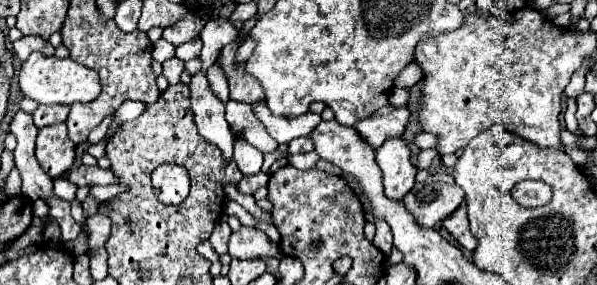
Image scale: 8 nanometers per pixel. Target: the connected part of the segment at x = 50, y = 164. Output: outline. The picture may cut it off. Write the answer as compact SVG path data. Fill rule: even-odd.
M66 124L40 128L36 138L36 158L48 176L58 178L68 172L74 164L74 156L74 144L68 138Z

